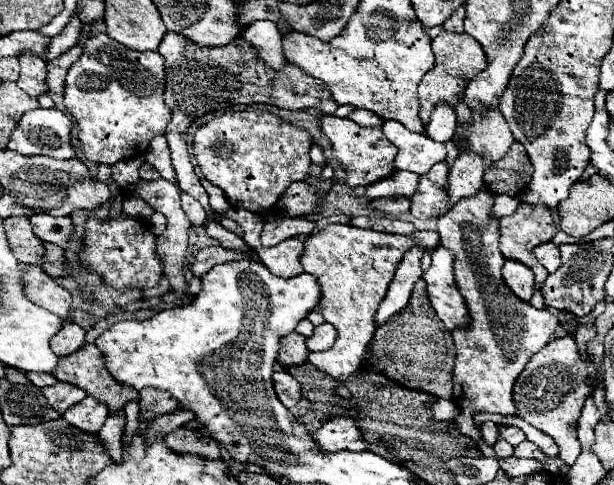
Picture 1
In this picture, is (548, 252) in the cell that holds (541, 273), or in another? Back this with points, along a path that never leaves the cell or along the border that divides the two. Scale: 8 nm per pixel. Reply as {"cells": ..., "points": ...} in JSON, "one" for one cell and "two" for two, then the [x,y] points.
{"cells":"two","points":[[549,273],[538,262],[538,259],[533,255],[533,251],[536,246],[551,241]]}

